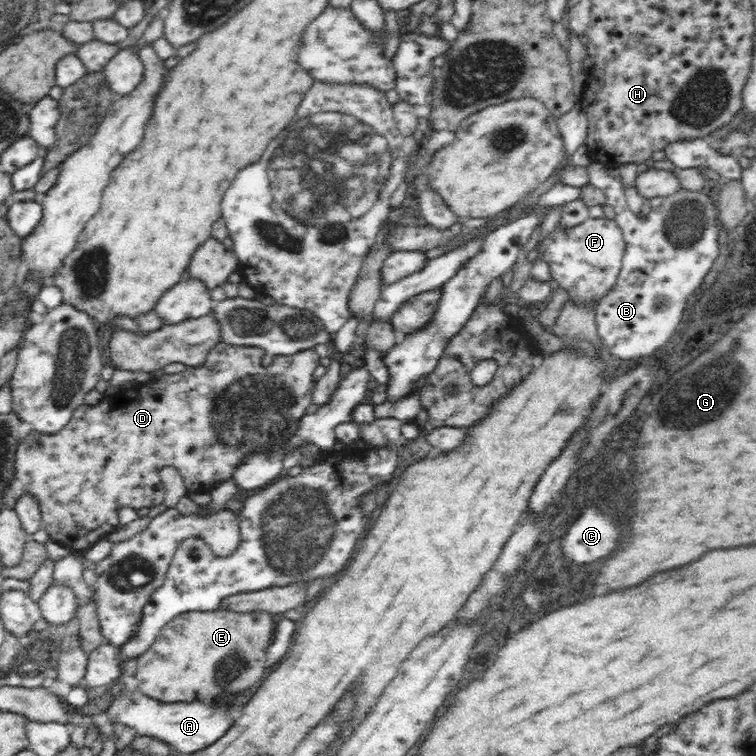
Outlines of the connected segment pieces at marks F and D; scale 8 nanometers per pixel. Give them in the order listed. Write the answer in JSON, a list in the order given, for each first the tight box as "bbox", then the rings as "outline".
[{"bbox":[542,218,626,304],"outline":[[[588,218],[568,232],[556,230],[542,242],[542,254],[548,262],[551,278],[560,288],[570,292],[570,300],[576,304],[592,304],[608,295],[621,272],[626,249],[624,234],[616,221],[606,218]]]},{"bbox":[15,343,319,555],"outline":[[[218,343],[210,349],[207,359],[199,367],[188,367],[186,371],[178,374],[161,373],[146,384],[136,384],[131,389],[122,389],[116,395],[104,396],[95,405],[83,404],[74,410],[69,423],[56,434],[42,434],[32,431],[24,437],[16,450],[15,476],[24,484],[27,494],[34,496],[42,507],[42,529],[48,532],[50,540],[69,548],[76,555],[83,555],[95,542],[106,538],[110,533],[119,529],[119,514],[123,508],[138,511],[142,508],[153,508],[163,504],[165,489],[161,485],[159,470],[166,466],[174,466],[179,470],[184,484],[186,484],[186,496],[206,496],[214,492],[219,484],[226,484],[226,480],[232,481],[236,468],[244,462],[246,456],[262,454],[279,450],[283,443],[292,436],[292,432],[298,428],[301,418],[305,415],[306,408],[312,404],[312,372],[319,365],[318,353],[314,349],[306,349],[290,356],[270,356],[263,348],[252,345],[229,345]]]}]

